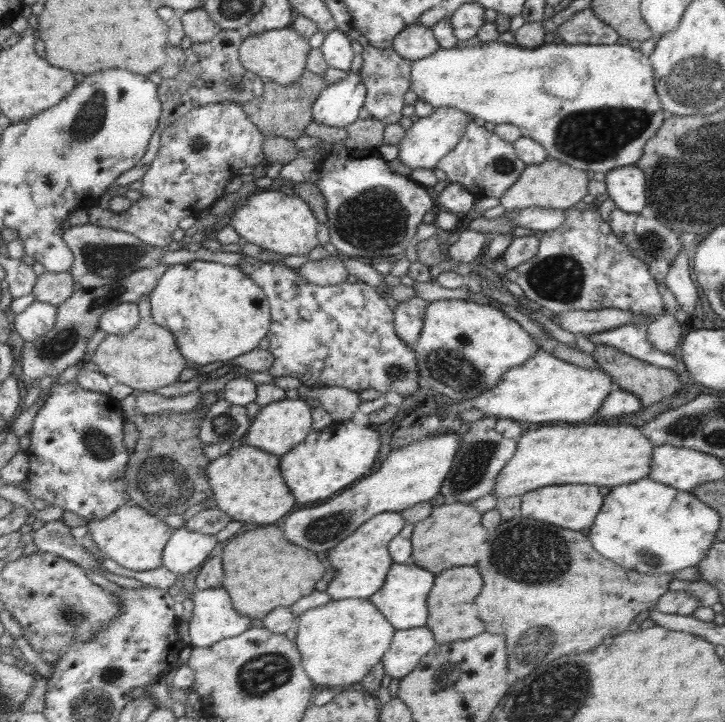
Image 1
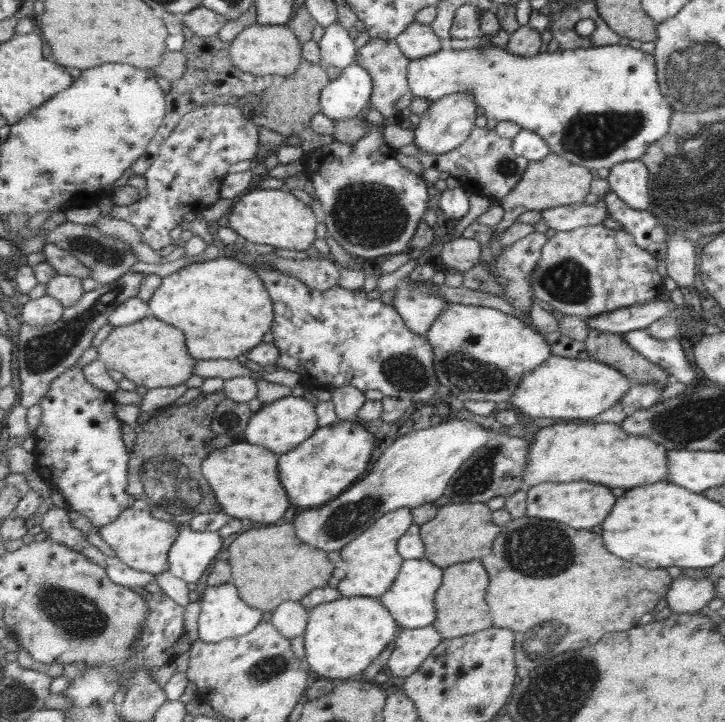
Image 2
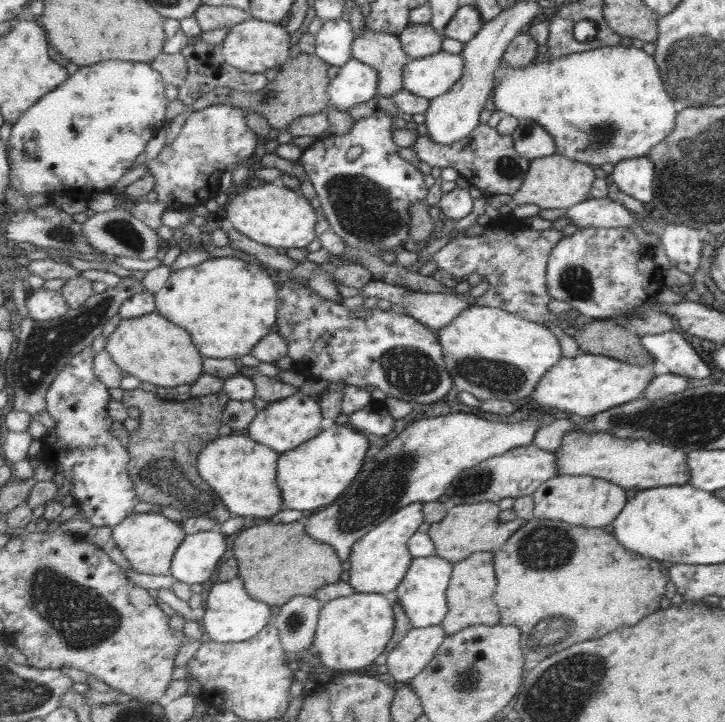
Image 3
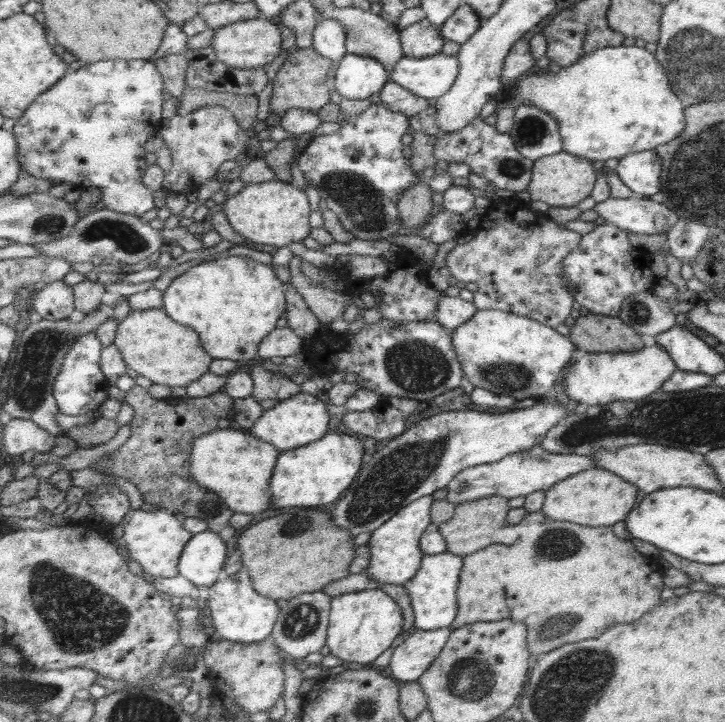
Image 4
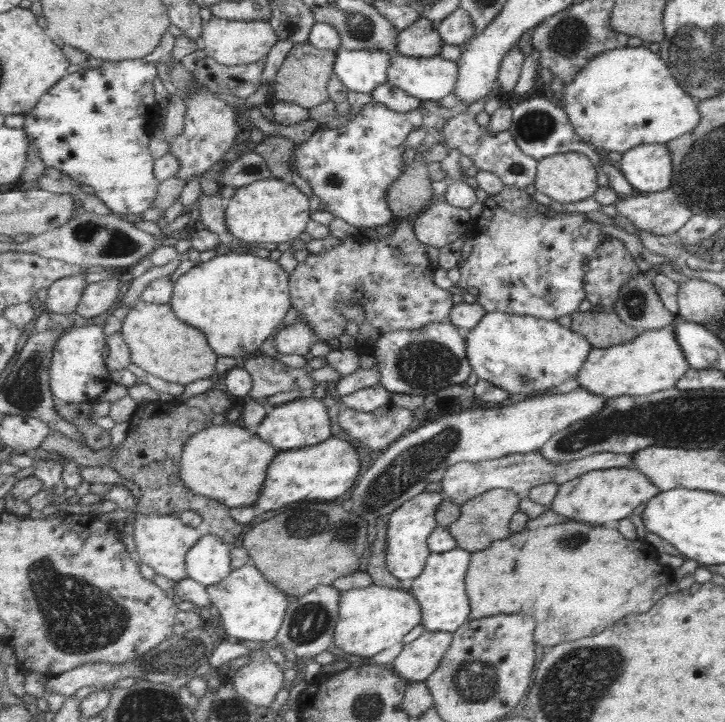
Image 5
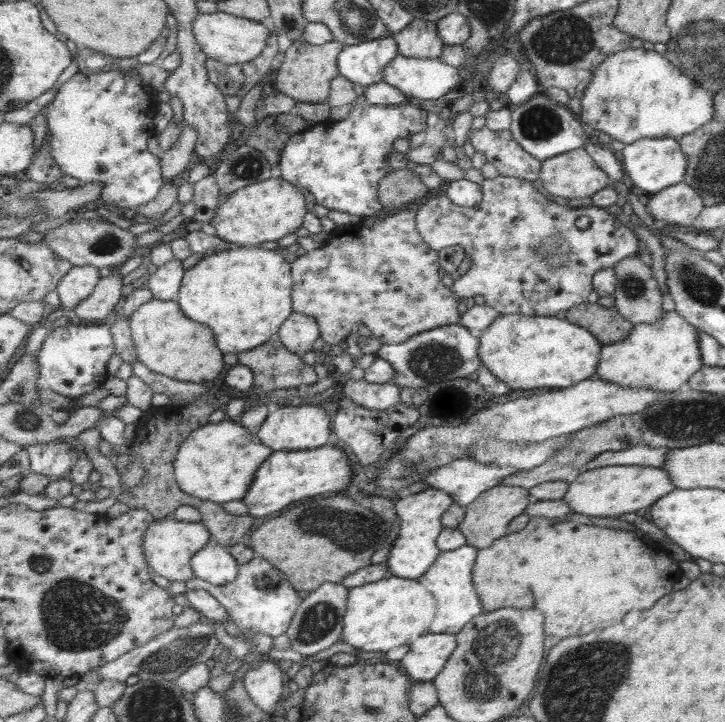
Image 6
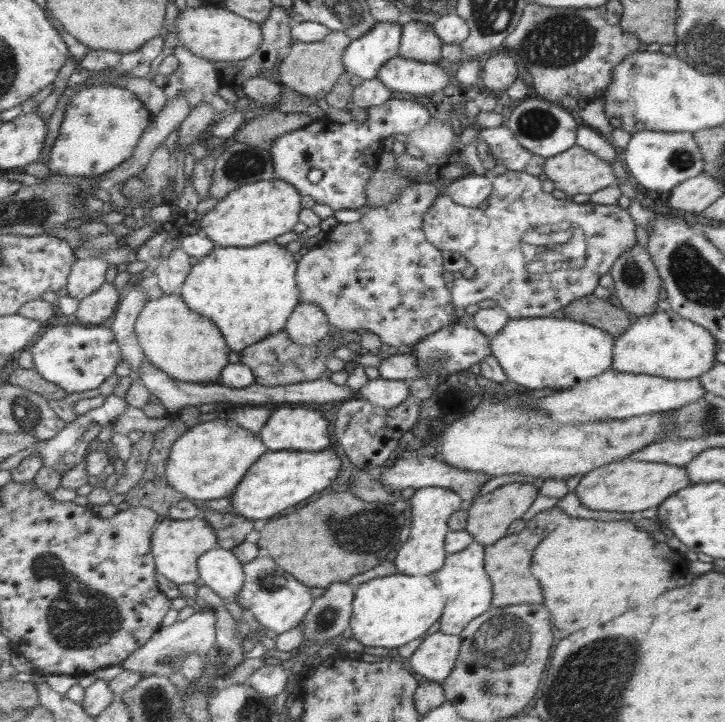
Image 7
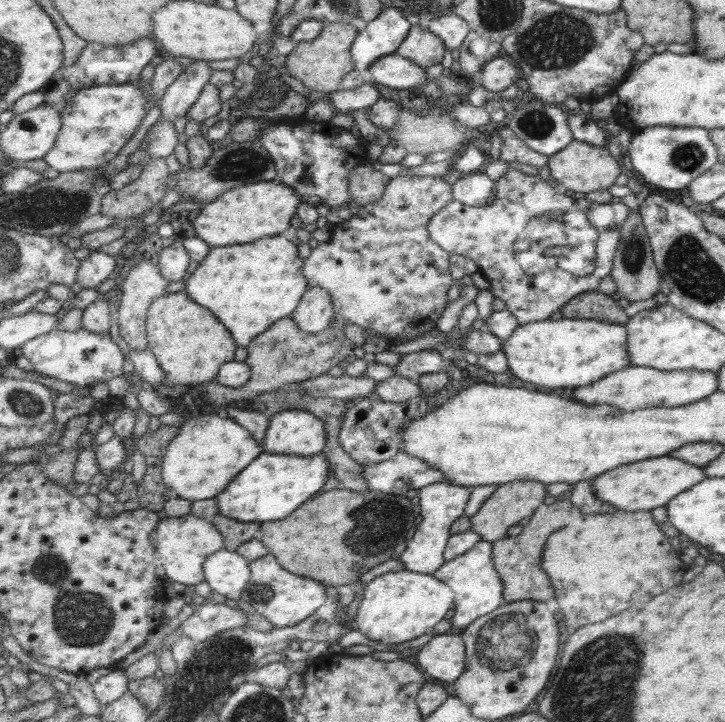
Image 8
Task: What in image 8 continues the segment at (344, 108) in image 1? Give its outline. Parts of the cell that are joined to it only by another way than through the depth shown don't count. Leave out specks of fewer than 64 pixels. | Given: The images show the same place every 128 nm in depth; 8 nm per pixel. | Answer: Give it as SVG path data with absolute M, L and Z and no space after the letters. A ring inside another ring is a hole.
M385 1L383 12L359 30L352 46L356 70L367 70L382 56L397 53L411 30L400 7Z

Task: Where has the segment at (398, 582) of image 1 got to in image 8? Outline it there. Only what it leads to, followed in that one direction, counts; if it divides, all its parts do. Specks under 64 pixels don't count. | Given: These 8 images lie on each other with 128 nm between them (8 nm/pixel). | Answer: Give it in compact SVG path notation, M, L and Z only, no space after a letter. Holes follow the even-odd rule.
M481 540L469 552L446 561L433 575L453 589L456 605L451 623L454 628L460 628L462 632L474 620L497 611L497 608L505 604L505 582L493 562L493 549L493 542Z

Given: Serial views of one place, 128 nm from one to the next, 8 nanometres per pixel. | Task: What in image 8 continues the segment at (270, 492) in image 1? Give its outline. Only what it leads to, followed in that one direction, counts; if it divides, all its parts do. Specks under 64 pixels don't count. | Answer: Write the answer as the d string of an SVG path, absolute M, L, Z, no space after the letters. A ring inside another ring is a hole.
M217 414L190 417L180 426L180 432L181 436L172 440L165 453L162 475L175 496L192 502L217 498L241 470L265 451L248 428Z

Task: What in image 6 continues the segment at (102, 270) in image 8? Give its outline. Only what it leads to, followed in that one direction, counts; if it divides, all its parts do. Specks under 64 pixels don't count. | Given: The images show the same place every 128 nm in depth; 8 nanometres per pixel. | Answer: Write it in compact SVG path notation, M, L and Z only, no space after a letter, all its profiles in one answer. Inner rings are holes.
M74 266L60 283L56 292L60 298L60 305L75 309L81 301L94 293L95 287L100 283L102 270L96 266Z

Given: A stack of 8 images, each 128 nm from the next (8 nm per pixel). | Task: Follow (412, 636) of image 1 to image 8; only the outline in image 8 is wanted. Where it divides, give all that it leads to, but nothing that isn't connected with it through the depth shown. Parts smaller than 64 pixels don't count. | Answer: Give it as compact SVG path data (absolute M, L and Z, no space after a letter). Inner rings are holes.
M444 633L416 651L414 661L438 682L455 684L465 672L467 648L461 634Z

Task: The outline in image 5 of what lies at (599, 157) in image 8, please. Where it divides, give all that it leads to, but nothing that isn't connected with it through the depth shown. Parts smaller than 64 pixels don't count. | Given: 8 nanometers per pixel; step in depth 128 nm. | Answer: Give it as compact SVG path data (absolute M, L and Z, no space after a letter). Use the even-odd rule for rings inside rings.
M564 152L541 158L536 165L535 191L555 202L589 198L597 184L597 170L581 152Z

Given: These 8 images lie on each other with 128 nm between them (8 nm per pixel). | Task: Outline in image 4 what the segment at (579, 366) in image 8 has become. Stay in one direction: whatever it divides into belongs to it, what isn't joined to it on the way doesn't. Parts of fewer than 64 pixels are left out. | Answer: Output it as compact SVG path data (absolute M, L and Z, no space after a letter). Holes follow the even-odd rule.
M479 309L471 320L452 331L457 358L472 386L513 397L517 404L547 394L557 372L563 372L573 354L572 341L549 325L499 309Z

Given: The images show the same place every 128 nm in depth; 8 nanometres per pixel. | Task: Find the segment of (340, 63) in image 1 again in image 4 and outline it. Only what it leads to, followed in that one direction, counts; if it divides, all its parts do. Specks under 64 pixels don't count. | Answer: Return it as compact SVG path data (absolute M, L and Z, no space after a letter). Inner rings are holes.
M320 18L314 30L314 48L325 58L343 60L348 52L348 30L340 20Z

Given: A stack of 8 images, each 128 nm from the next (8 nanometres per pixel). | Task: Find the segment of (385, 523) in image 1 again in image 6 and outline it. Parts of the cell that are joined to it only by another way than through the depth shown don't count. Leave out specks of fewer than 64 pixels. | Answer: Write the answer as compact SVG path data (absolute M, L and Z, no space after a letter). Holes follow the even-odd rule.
M433 486L412 495L406 493L396 501L396 514L400 519L400 529L398 539L391 547L387 559L391 573L395 577L418 580L429 572L429 568L435 564L443 551L438 547L437 539L445 528L442 516L453 503L455 503L453 497L448 492Z

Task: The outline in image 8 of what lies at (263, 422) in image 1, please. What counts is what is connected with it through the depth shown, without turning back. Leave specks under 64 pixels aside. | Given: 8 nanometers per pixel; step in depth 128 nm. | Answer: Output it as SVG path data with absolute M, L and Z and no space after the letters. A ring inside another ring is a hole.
M303 409L278 412L270 419L264 450L271 453L311 456L324 453L328 446L325 422Z

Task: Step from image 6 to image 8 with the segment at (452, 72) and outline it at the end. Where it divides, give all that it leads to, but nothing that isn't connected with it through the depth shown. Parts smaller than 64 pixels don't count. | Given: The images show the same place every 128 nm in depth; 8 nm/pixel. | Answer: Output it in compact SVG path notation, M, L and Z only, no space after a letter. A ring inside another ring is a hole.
M398 52L382 56L369 68L374 80L393 89L409 89L436 85L427 79L427 72Z

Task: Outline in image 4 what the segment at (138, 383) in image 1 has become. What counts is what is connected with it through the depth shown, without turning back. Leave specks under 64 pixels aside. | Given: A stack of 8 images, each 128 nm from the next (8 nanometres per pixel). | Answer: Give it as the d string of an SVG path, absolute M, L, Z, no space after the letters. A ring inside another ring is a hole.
M164 308L132 310L118 323L115 345L120 348L128 368L157 385L184 387L195 383L210 371L213 357L205 352L199 334L179 324Z

